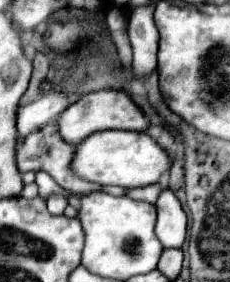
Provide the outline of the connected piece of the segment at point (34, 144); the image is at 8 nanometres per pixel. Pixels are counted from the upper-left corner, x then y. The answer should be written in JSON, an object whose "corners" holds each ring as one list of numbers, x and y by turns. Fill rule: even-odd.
{"corners":[[50,121,48,125,44,125,38,133,30,133,26,139,24,139,24,147,18,147,18,171,20,173,26,173,26,171,46,171,52,175,52,179,66,191,70,193,90,193,90,191,100,191,102,187,98,183,90,183,82,177,78,177,72,169,70,169,70,163,74,159,74,153,76,153,76,145,72,143,66,143,60,133,58,133,58,125,56,121]]}

